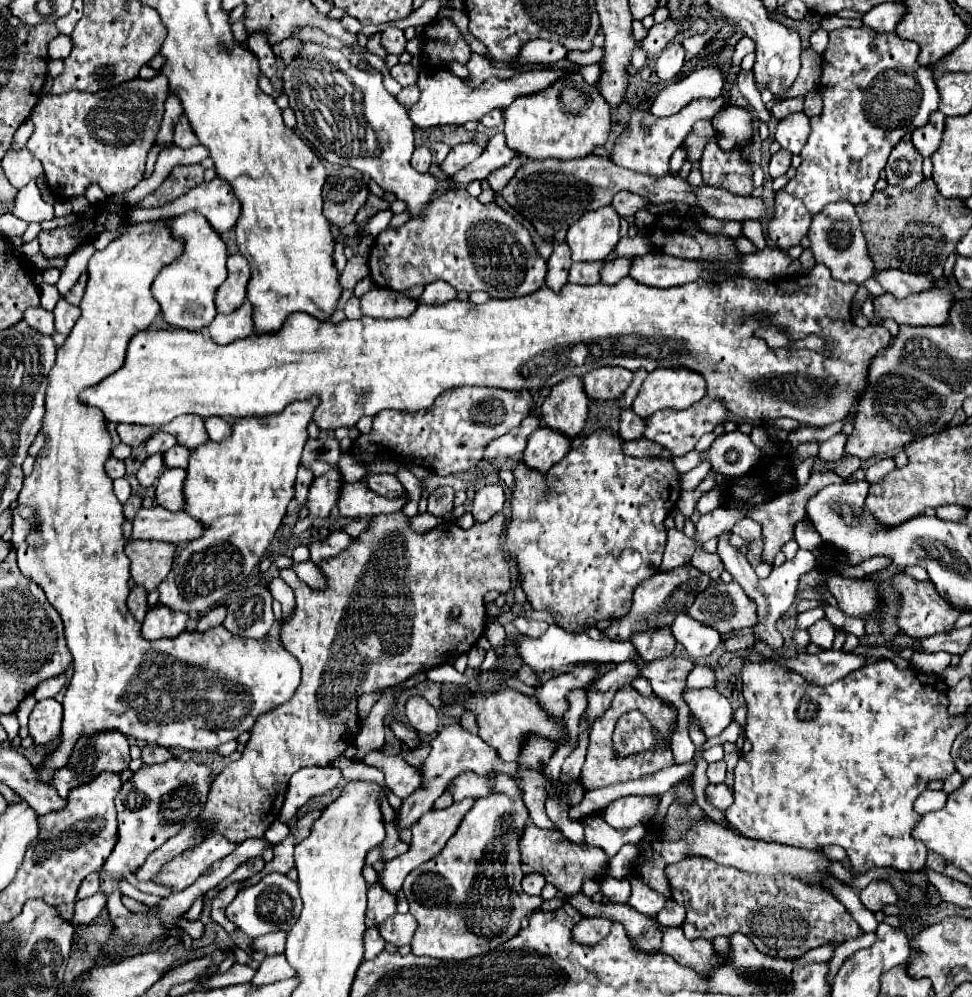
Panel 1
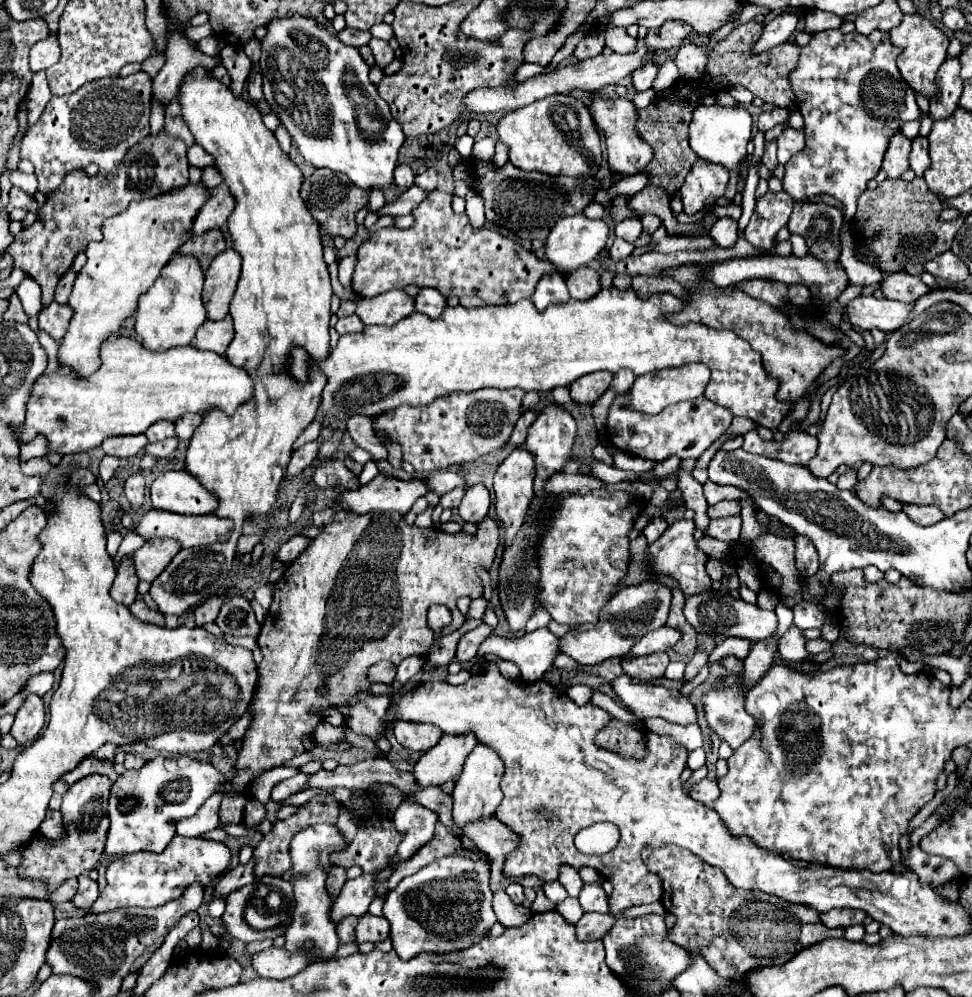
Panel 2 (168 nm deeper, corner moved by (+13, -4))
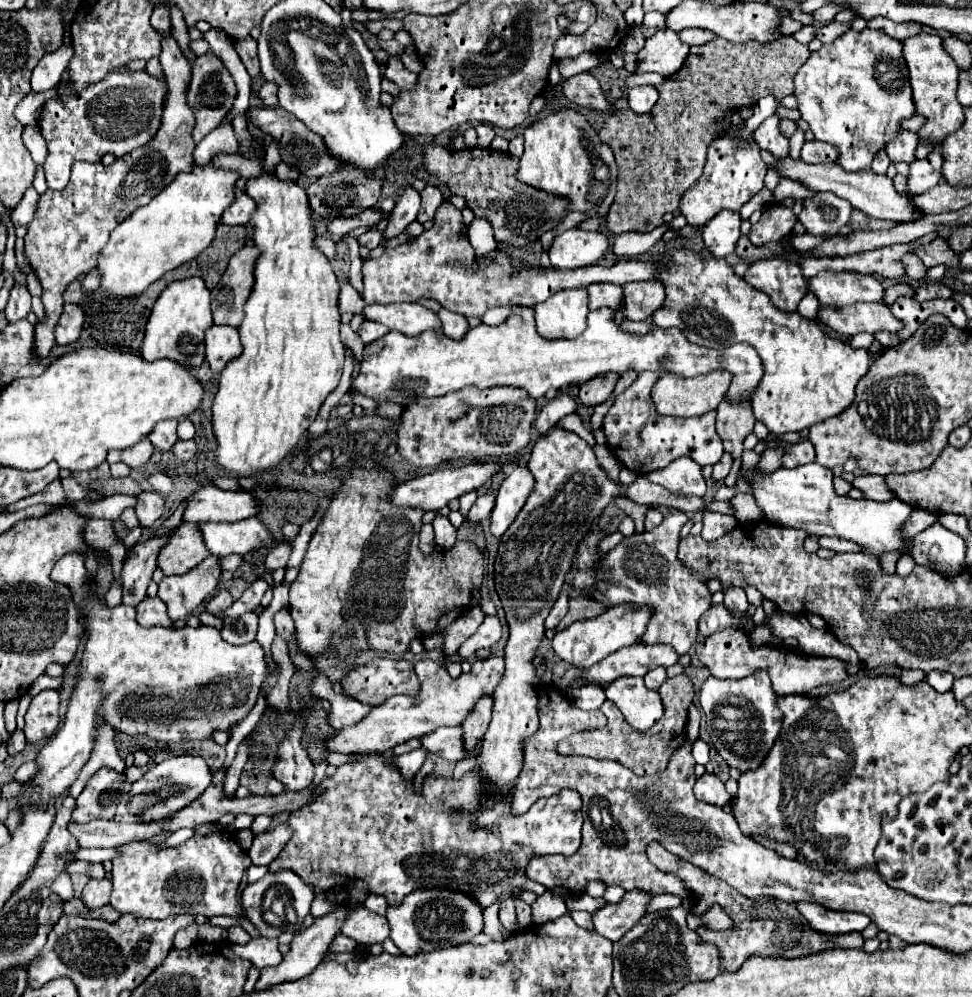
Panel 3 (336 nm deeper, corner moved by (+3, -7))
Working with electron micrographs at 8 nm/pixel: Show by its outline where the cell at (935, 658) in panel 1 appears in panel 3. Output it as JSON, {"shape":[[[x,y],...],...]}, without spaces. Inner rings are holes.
{"shape":[[[902,671],[900,673],[900,683],[906,685],[906,687],[912,687],[912,685],[916,685],[920,681],[924,681],[924,675],[920,671]]]}

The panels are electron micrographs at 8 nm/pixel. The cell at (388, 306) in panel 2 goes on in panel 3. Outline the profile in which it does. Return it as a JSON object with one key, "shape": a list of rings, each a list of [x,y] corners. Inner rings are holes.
{"shape":[[[390,303],[390,305],[366,305],[364,315],[370,321],[382,323],[392,331],[400,331],[408,337],[416,337],[426,329],[440,329],[440,319],[434,311],[420,303]]]}

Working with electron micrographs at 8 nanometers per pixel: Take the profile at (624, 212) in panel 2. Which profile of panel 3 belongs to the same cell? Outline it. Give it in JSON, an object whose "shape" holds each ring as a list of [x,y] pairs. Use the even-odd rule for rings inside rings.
{"shape":[[[716,37],[706,45],[690,47],[686,63],[674,75],[666,77],[662,85],[656,87],[660,99],[650,113],[636,115],[630,109],[614,111],[598,133],[602,137],[602,143],[610,145],[610,149],[614,151],[614,159],[618,165],[618,191],[606,215],[606,229],[618,235],[624,231],[646,233],[662,225],[664,223],[662,215],[668,211],[674,213],[678,209],[678,199],[682,197],[682,193],[690,189],[702,175],[706,149],[718,135],[724,133],[724,129],[730,127],[732,123],[730,113],[742,107],[752,107],[754,103],[758,103],[758,99],[766,95],[772,95],[778,101],[782,101],[782,97],[786,95],[792,95],[794,75],[806,63],[808,57],[810,57],[808,45],[798,43],[794,37],[786,37],[786,39],[782,37],[768,45],[760,45],[758,41],[732,43],[722,37]]]}

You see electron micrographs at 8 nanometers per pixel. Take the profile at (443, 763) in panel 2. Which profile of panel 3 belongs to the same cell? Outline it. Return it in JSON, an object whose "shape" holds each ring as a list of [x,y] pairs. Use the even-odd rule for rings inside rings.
{"shape":[[[484,695],[482,699],[478,699],[478,705],[474,705],[474,711],[466,717],[466,721],[462,723],[464,727],[464,743],[468,749],[472,749],[478,739],[486,733],[488,723],[492,719],[492,697]]]}

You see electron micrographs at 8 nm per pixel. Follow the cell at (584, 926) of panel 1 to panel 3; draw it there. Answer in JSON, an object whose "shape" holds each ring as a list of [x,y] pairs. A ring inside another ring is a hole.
{"shape":[[[626,891],[618,903],[606,905],[594,913],[596,933],[610,941],[618,941],[638,919],[642,919],[642,915],[646,915],[650,899],[652,897],[644,891]]]}

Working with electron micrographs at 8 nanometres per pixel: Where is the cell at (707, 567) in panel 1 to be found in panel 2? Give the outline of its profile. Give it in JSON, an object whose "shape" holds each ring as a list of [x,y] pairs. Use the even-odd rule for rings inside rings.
{"shape":[[[676,520],[666,528],[666,532],[654,544],[648,544],[648,554],[652,560],[650,570],[676,578],[684,596],[700,594],[712,586],[712,580],[706,572],[708,556],[702,550],[696,550],[694,530],[696,530],[696,524],[692,520]]]}

